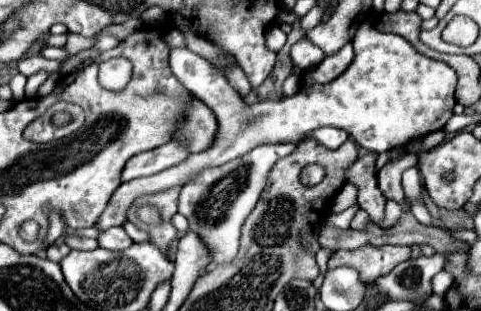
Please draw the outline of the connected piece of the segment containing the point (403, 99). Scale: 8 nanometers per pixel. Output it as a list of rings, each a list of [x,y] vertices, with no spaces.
[[[364,20],[354,34],[354,62],[352,66],[330,84],[316,84],[310,90],[300,90],[294,96],[282,98],[278,102],[258,102],[246,104],[230,86],[226,74],[212,66],[208,60],[192,54],[190,50],[172,50],[170,68],[174,76],[190,90],[198,100],[202,100],[216,114],[220,130],[214,146],[200,154],[190,154],[178,166],[166,168],[164,172],[136,178],[120,184],[112,194],[106,210],[96,222],[100,232],[122,226],[126,222],[126,210],[142,194],[162,192],[178,184],[186,184],[196,172],[220,166],[240,158],[258,144],[282,144],[300,142],[300,138],[316,128],[334,126],[346,130],[362,148],[368,152],[386,152],[390,148],[400,148],[410,140],[424,138],[430,132],[442,130],[452,108],[456,104],[456,72],[438,60],[420,54],[404,36],[384,34]]]

